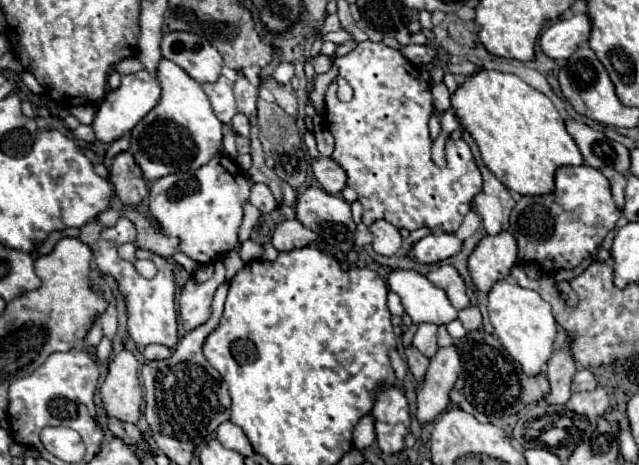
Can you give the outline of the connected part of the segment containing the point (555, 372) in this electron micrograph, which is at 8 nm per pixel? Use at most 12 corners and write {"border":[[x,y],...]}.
{"border":[[568,348],[552,354],[546,376],[550,392],[544,402],[562,404],[570,398],[576,362]]}

